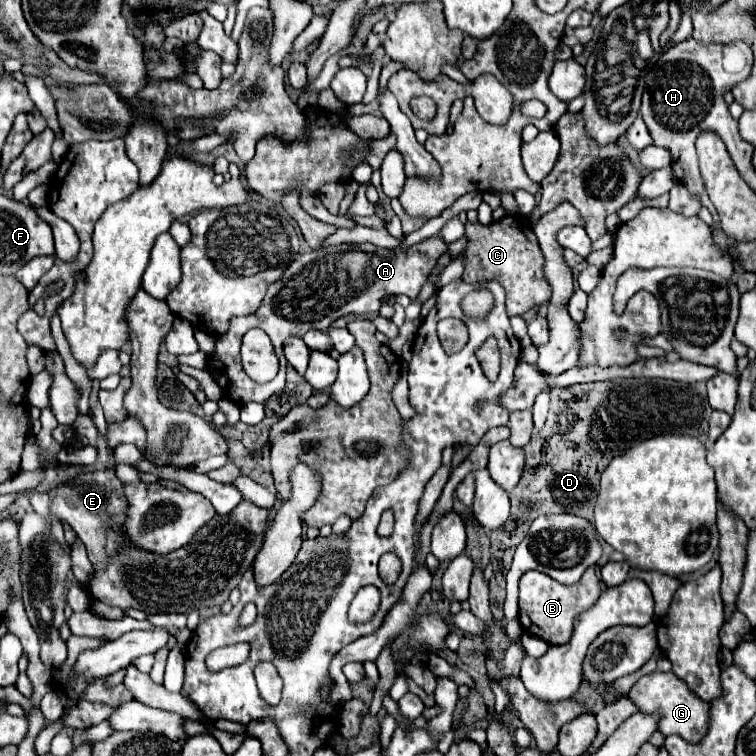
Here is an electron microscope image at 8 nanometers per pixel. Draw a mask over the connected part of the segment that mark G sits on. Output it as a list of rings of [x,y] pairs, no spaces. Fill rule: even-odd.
[[[651,672],[647,676],[641,676],[631,692],[627,694],[631,702],[639,708],[643,714],[659,714],[659,732],[669,736],[669,734],[679,734],[687,742],[699,742],[701,736],[707,732],[707,702],[701,702],[683,680],[679,680],[673,672]]]

